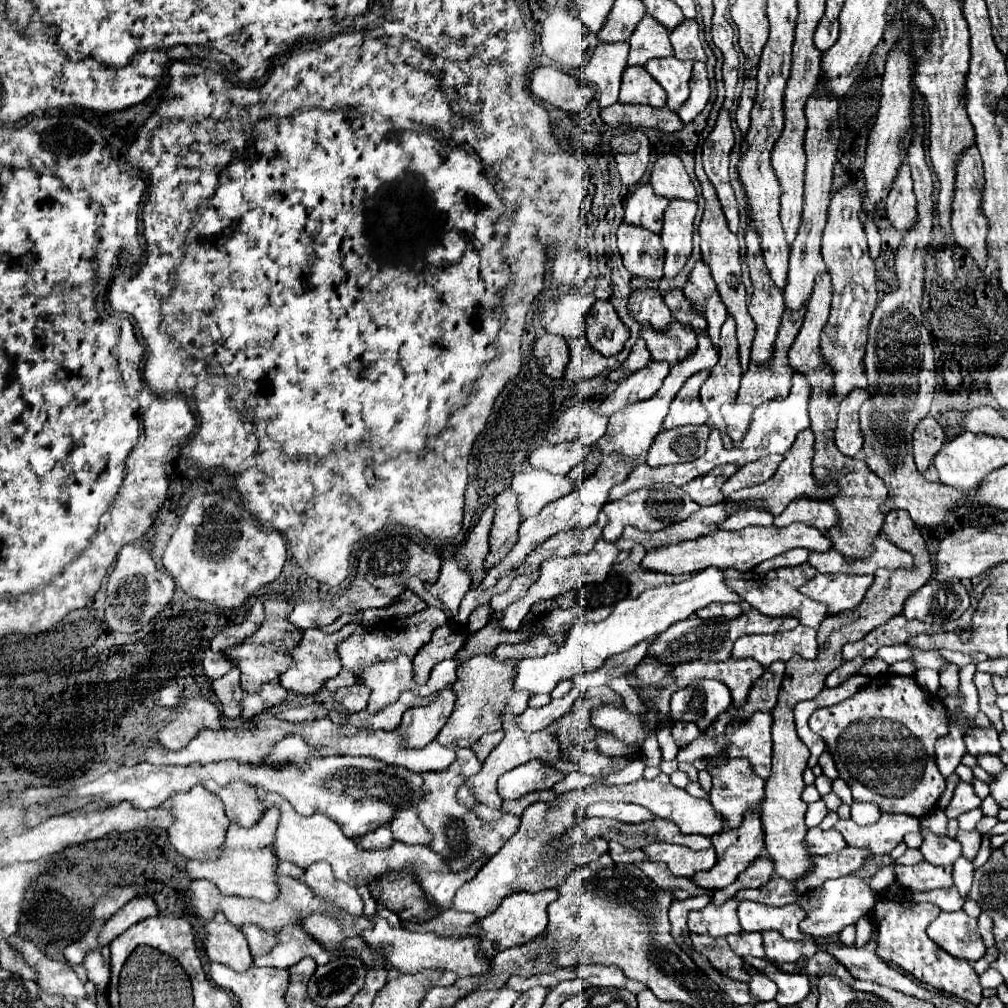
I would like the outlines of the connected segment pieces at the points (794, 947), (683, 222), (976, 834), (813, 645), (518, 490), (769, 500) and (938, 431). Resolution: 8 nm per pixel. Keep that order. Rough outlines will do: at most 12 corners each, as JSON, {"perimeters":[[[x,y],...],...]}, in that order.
{"perimeters":[[[764,931],[766,959],[794,963],[812,957],[818,945],[812,937],[786,941],[778,931]],[[670,201],[660,233],[664,277],[674,279],[692,253],[696,203]],[[958,831],[962,857],[974,861],[982,841],[980,831]],[[798,625],[782,635],[744,635],[732,657],[762,667],[792,655],[814,659],[816,629]],[[524,471],[512,479],[522,517],[568,495],[568,477]],[[798,433],[774,477],[726,501],[780,515],[812,495],[814,433]],[[924,417],[912,433],[920,473],[940,451],[946,433],[934,417]]]}

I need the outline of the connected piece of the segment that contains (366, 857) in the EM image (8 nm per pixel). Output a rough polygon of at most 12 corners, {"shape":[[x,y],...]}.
{"shape":[[280,795],[280,861],[332,865],[360,887],[386,871],[448,873],[428,845],[362,849],[326,815],[298,815]]}

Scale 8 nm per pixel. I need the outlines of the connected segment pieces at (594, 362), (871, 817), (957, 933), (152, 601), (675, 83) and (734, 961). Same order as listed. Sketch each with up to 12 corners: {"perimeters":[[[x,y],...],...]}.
{"perimeters":[[[586,337],[568,341],[568,381],[588,381],[630,352],[598,355]],[[852,803],[852,821],[872,825],[882,811],[874,803]],[[942,911],[928,935],[970,963],[986,955],[978,919]],[[136,545],[108,577],[104,623],[144,629],[174,597],[174,579]],[[656,59],[646,71],[668,93],[678,113],[688,99],[694,63]],[[696,935],[692,945],[726,977],[748,983],[744,961],[724,937]]]}

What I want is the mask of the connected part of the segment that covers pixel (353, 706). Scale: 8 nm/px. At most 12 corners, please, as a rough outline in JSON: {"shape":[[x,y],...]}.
{"shape":[[364,685],[334,691],[336,701],[358,713],[366,707],[370,691]]}

